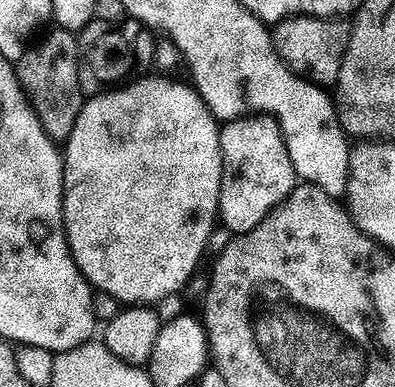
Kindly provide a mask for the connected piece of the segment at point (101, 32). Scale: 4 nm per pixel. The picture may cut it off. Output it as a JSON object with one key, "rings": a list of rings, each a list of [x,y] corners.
{"rings":[[[131,17],[117,24],[93,19],[76,35],[78,81],[81,91],[88,97],[100,95],[137,78],[145,69],[152,67],[153,46],[153,32]]]}

